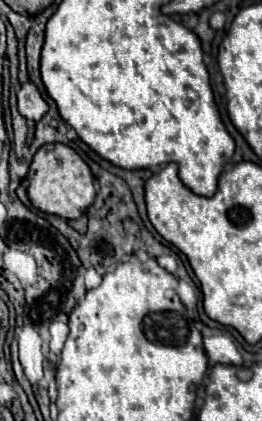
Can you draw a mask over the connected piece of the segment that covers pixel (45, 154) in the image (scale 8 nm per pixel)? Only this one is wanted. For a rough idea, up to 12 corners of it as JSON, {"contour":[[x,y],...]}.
{"contour":[[44,144],[28,170],[34,208],[64,220],[94,202],[94,178],[66,144]]}

